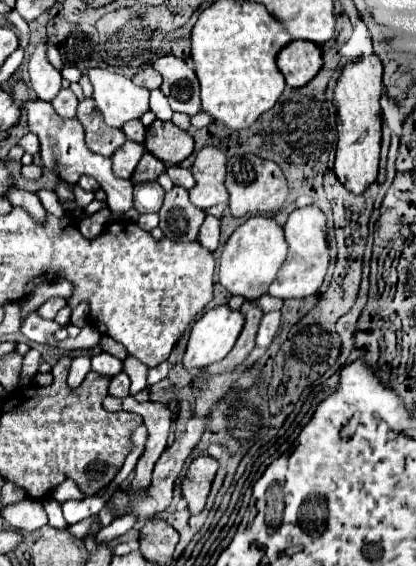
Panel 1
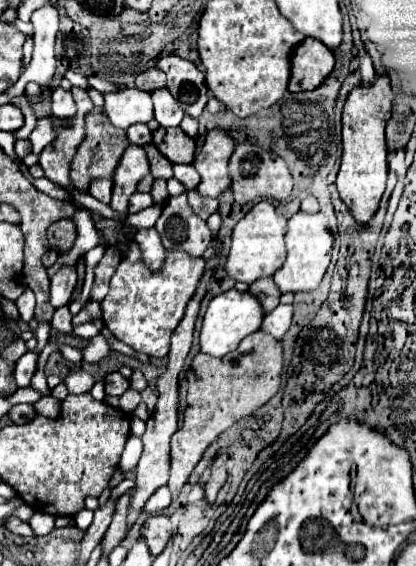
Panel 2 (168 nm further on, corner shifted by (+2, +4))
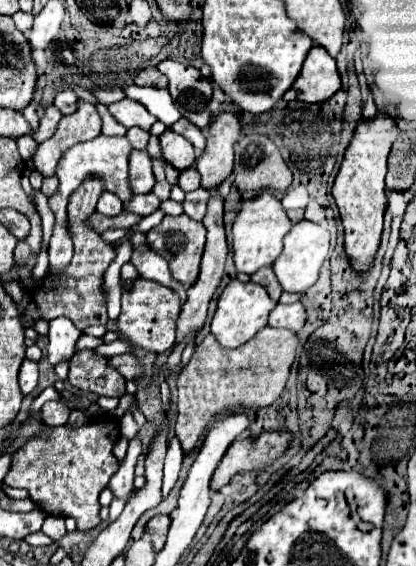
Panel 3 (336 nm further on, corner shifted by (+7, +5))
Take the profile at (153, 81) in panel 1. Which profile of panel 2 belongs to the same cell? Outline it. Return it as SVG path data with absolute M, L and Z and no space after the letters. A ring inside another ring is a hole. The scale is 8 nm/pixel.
M148 68L146 72L136 76L136 88L140 88L140 90L152 92L152 90L158 90L164 86L166 86L166 78L164 78L164 72L158 68Z

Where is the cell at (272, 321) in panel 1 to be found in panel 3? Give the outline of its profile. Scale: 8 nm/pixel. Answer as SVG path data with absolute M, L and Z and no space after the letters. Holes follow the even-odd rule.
M301 301L291 303L291 305L277 305L271 315L269 315L269 325L271 327L283 327L291 331L299 331L307 321L307 313L301 305Z

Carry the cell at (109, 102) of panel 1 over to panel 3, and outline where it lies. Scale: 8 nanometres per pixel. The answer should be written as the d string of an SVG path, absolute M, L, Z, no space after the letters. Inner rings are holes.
M123 99L123 101L119 101L119 103L111 103L111 105L109 105L109 111L111 111L111 115L113 115L121 125L125 125L127 129L137 125L137 127L149 131L151 125L157 121L141 103L133 101L133 99Z

